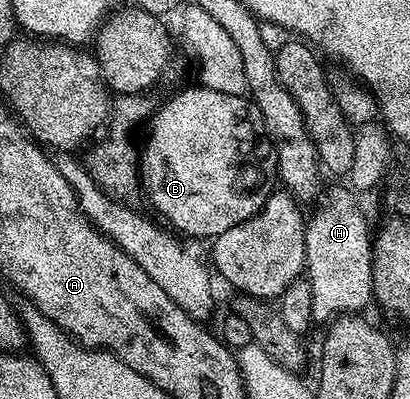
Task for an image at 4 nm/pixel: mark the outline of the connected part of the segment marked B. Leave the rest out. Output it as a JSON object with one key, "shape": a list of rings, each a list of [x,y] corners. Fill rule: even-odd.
{"shape":[[[203,86],[195,87],[182,89],[177,96],[170,97],[161,108],[159,105],[153,111],[138,163],[143,191],[148,191],[149,202],[160,211],[165,220],[163,223],[169,229],[177,228],[172,230],[181,237],[215,238],[230,230],[230,226],[248,220],[268,201],[278,184],[277,151],[264,127],[263,116],[251,99],[222,94]]]}

